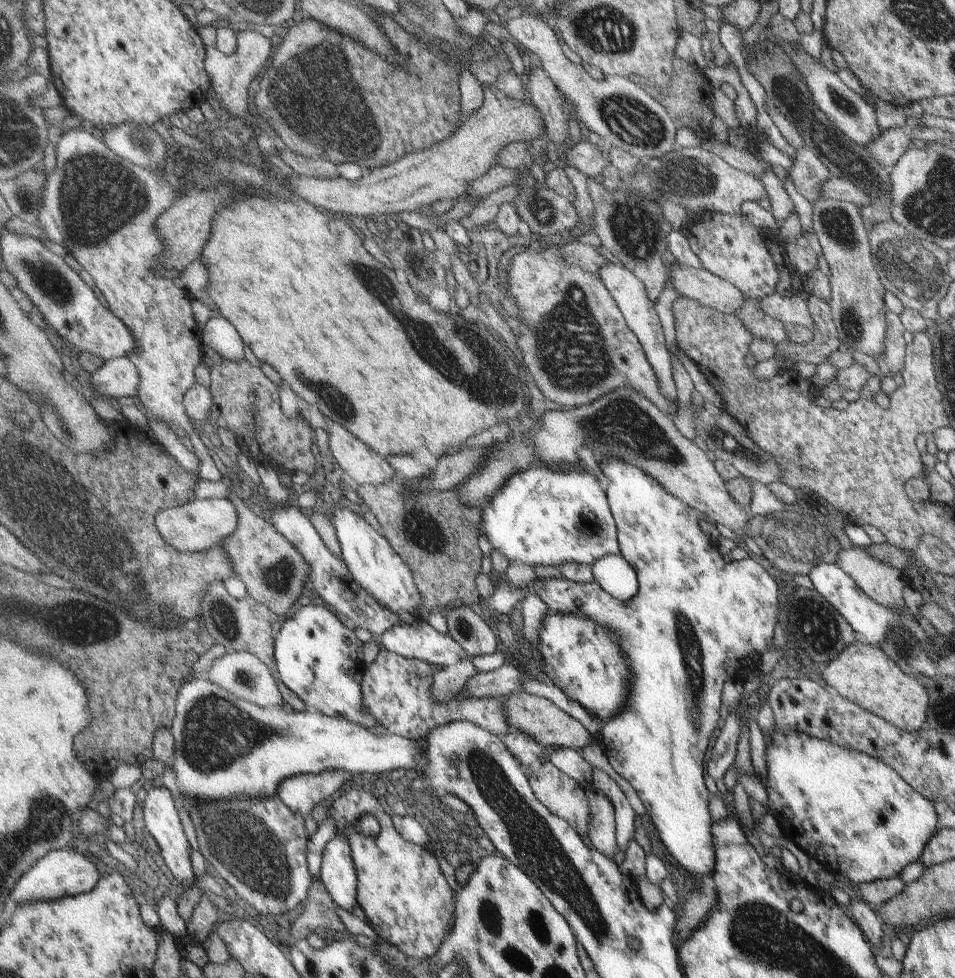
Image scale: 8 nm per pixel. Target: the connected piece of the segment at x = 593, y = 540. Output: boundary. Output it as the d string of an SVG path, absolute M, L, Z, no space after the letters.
M535 465L513 475L486 509L480 529L494 550L501 550L513 562L560 566L562 563L594 565L608 555L620 555L616 524L598 480L582 470L552 472Z

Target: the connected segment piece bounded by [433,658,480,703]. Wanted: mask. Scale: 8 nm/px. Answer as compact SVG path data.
M468 658L461 659L450 667L437 668L433 694L438 701L448 703L451 699L459 696L469 680L480 673L474 663L472 658Z

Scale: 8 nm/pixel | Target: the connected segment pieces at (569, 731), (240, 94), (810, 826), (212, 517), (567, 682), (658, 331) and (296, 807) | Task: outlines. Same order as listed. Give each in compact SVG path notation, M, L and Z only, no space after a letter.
M524 689L512 694L505 695L505 702L507 706L507 715L512 727L516 727L524 733L533 736L542 746L560 746L567 749L584 748L589 744L588 730L576 722L574 718L570 718L566 712L562 712L554 702L540 697L540 695L533 695L525 692Z
M245 31L239 33L239 52L227 55L218 50L216 44L207 47L207 69L211 74L213 86L224 111L234 117L248 116L250 112L250 86L252 82L262 74L262 68L269 65L274 52L274 42L268 38L266 33L257 31Z
M776 726L766 748L767 781L762 784L768 797L767 812L778 820L785 838L793 840L832 874L841 872L857 885L898 877L908 864L918 862L924 847L938 830L930 802L926 802L893 767L872 755L840 746L830 739L811 737L802 731L782 732Z
M196 499L164 509L158 516L160 530L178 551L200 552L221 544L239 529L241 510L232 499Z
M547 610L540 629L537 646L542 656L540 674L578 702L584 710L602 721L615 717L628 700L628 664L620 639L592 617Z
M609 262L603 264L599 268L598 274L600 278L602 278L604 286L607 287L615 297L619 309L623 311L627 325L631 327L631 330L638 336L639 341L642 343L647 358L651 361L655 373L659 375L659 383L663 393L671 403L674 401L678 402L676 397L676 385L672 378L672 367L670 365L671 358L664 344L664 331L662 331L662 324L654 309L654 303L647 295L645 284L635 274L632 274L622 263L615 264Z
M344 769L298 775L283 781L279 795L293 811L306 818L315 812L320 802L336 792L341 793L344 784L356 776L358 774Z

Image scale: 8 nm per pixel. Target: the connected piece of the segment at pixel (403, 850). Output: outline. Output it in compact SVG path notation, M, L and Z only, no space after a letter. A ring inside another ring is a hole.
M357 787L349 792L341 793L333 803L330 813L335 819L337 832L344 835L351 844L352 858L359 874L359 905L368 916L368 922L377 930L378 939L400 948L405 954L415 958L426 958L436 954L448 934L454 910L456 910L455 888L448 882L442 864L436 854L427 846L422 847L405 841L394 826L393 812L376 794ZM366 815L374 815L380 826L377 834L369 835L361 831L359 823Z

